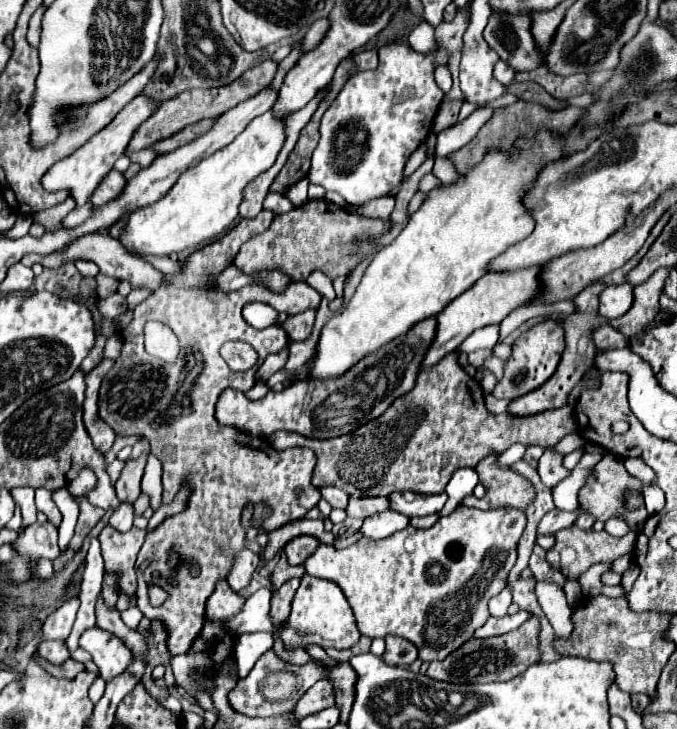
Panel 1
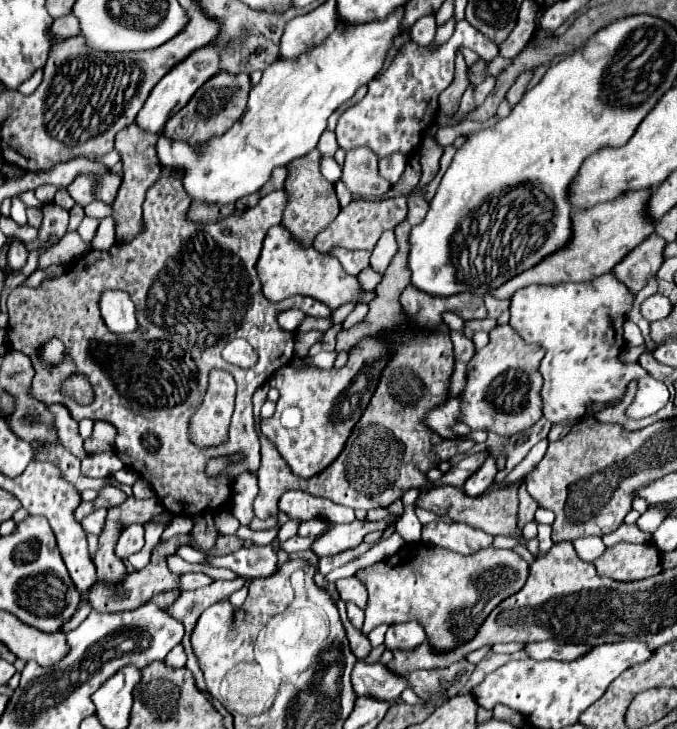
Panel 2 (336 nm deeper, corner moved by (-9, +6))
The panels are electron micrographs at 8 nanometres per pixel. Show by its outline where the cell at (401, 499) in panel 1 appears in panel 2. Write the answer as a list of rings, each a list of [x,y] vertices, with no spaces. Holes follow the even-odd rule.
[[[489,455],[483,463],[483,467],[479,467],[479,471],[475,471],[463,485],[463,491],[471,497],[477,497],[481,493],[485,493],[491,485],[493,485],[493,479],[495,479],[495,473],[497,473],[497,465],[495,465],[495,457]]]

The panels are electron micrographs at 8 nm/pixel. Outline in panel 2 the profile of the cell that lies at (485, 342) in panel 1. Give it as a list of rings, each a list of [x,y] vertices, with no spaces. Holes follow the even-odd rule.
[[[603,273],[587,283],[559,283],[559,285],[529,285],[513,293],[511,297],[511,327],[527,341],[543,347],[545,357],[541,361],[543,383],[543,415],[551,423],[579,425],[589,415],[589,405],[609,405],[621,401],[627,391],[627,385],[633,379],[639,379],[645,369],[639,363],[625,363],[619,359],[625,341],[623,341],[623,323],[629,319],[635,293],[631,293],[613,273]]]

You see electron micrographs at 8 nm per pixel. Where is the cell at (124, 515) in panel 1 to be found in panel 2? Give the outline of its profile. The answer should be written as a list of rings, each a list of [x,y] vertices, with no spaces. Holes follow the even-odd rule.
[[[129,525],[125,527],[125,531],[119,535],[117,547],[115,547],[115,555],[119,559],[127,559],[129,555],[137,553],[143,547],[143,525]]]

